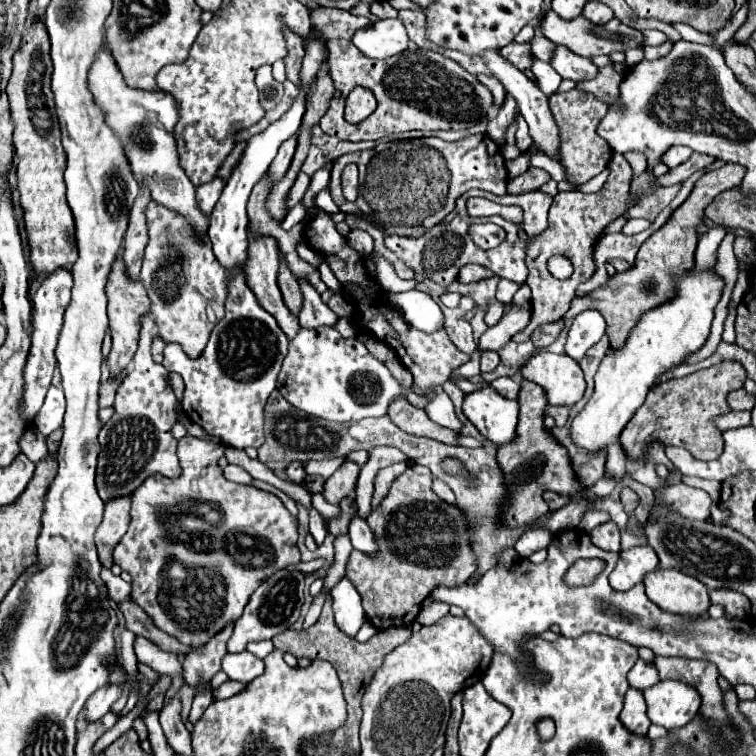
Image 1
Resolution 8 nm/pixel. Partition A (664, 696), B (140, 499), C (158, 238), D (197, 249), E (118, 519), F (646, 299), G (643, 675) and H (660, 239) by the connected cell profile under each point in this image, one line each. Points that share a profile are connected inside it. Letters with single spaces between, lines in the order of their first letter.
A
B
C D
E
F H
G

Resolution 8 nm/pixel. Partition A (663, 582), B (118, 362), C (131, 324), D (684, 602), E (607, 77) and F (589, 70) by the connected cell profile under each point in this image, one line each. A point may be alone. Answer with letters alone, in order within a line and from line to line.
A D
B C
E
F

